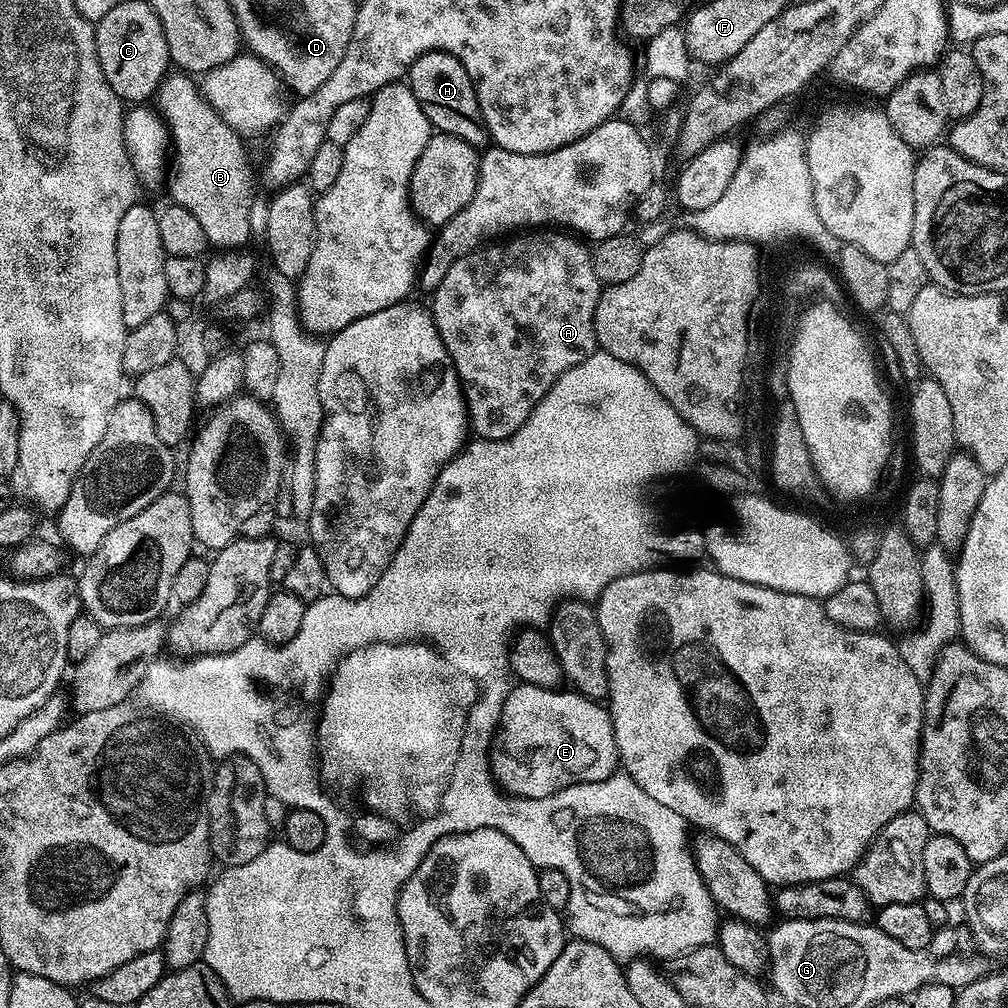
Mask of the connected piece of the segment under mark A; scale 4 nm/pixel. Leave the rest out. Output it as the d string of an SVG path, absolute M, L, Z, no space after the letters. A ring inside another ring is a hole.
M536 230L533 232L536 232L533 236L516 234L508 238L513 238L513 240L488 242L475 248L472 252L467 252L465 256L454 262L454 266L450 266L450 270L446 270L446 278L442 278L442 282L430 296L430 300L432 300L430 311L438 326L438 334L454 362L456 373L460 376L460 383L464 386L464 401L468 407L471 431L476 432L475 435L482 440L508 440L530 418L534 406L550 391L556 379L566 370L578 366L578 362L585 360L598 348L594 334L594 310L598 306L602 285L598 274L594 274L589 245L583 239L564 230Z

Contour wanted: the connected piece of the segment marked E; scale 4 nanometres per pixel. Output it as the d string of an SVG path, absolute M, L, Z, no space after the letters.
M517 683L506 698L490 759L493 778L509 796L546 798L575 784L602 782L617 771L614 726L607 707L590 696L580 695L575 690L564 691L560 688L543 688Z

